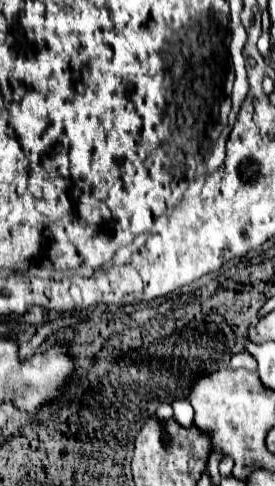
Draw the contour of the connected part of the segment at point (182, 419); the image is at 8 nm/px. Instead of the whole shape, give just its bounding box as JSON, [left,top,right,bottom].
[171,398,193,426]

